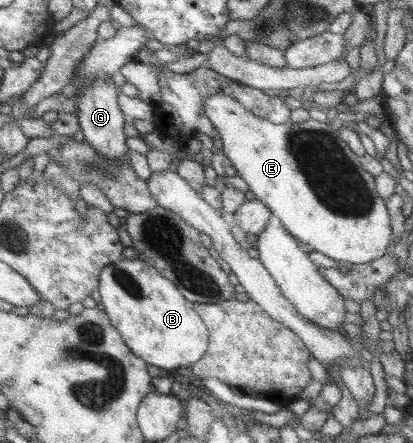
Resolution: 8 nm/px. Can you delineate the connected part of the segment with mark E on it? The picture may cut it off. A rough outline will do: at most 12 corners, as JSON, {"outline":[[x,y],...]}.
{"outline":[[210,94],[223,152],[296,240],[337,262],[392,238],[338,133]]}

